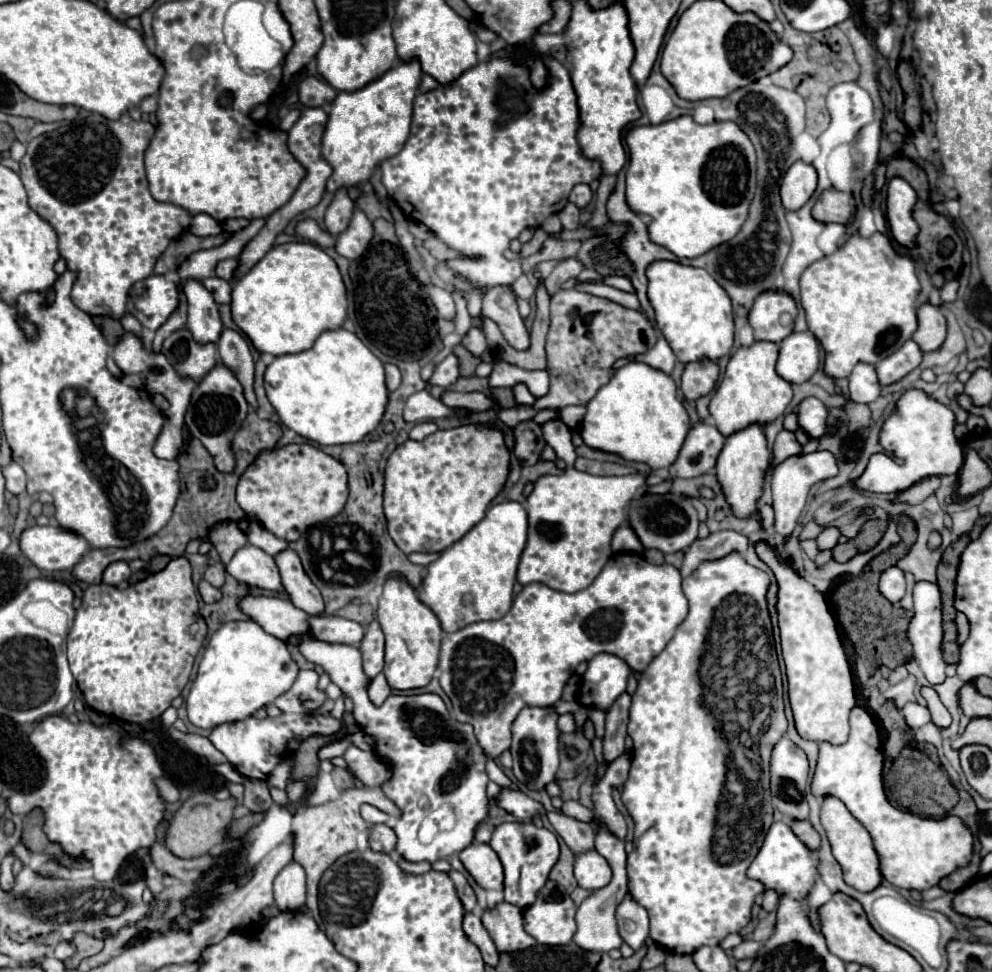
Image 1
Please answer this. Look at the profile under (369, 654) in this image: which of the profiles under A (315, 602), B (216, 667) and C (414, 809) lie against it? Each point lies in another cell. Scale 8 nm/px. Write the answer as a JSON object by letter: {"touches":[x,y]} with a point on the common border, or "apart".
{"A":"apart","B":"apart","C":{"touches":[362,664]}}

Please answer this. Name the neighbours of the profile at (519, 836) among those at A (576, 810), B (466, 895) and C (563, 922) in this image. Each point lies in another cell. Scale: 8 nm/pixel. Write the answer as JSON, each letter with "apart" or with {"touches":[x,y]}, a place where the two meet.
{"A":"apart","B":"apart","C":{"touches":[536,895]}}

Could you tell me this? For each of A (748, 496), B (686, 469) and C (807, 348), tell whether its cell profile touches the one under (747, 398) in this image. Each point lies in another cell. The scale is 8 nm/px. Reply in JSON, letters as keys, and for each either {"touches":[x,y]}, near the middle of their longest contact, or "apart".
{"A":{"touches":[746,426]},"B":{"touches":[717,428]},"C":{"touches":[777,371]}}

